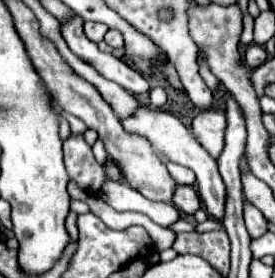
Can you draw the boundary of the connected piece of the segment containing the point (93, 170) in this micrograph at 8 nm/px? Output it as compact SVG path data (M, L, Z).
M71 135L65 143L63 143L63 151L65 151L65 167L67 173L73 181L79 183L81 189L97 193L105 181L105 177L117 179L121 181L121 171L115 167L113 161L107 161L107 165L99 165L93 159L91 147L85 143L83 137L75 137Z

